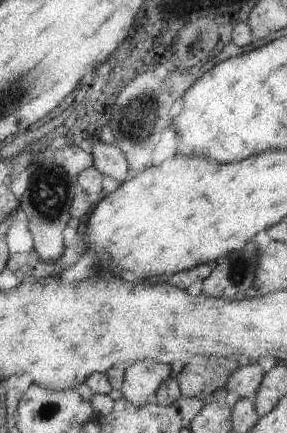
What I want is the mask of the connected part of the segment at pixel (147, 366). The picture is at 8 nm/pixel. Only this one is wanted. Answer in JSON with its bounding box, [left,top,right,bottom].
[121,360,170,406]

